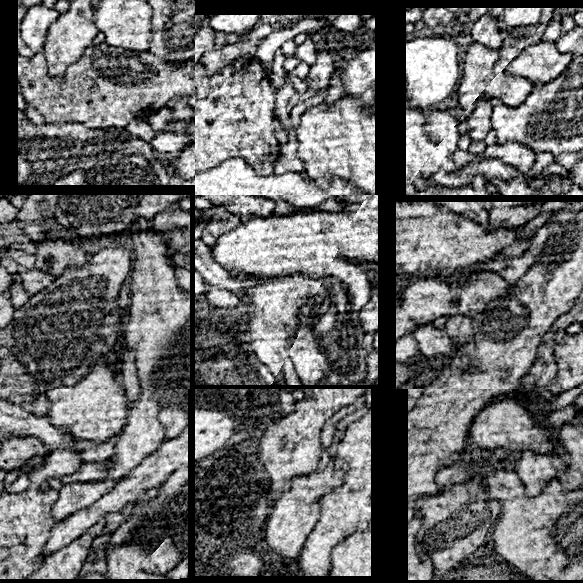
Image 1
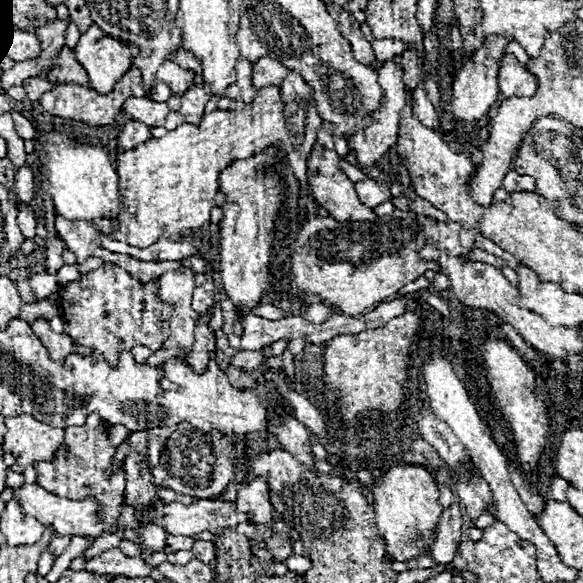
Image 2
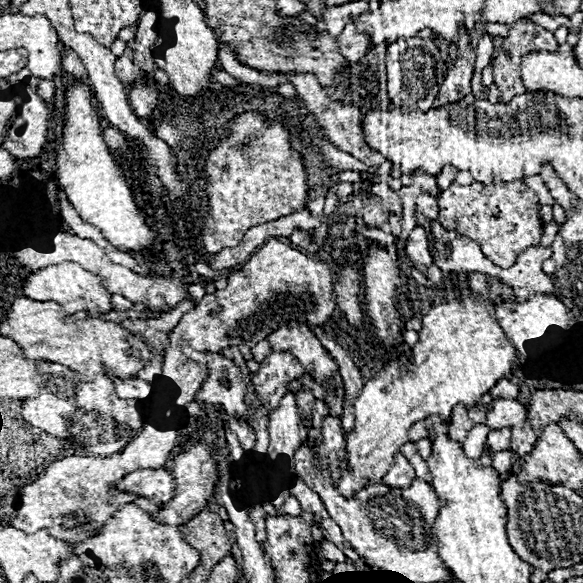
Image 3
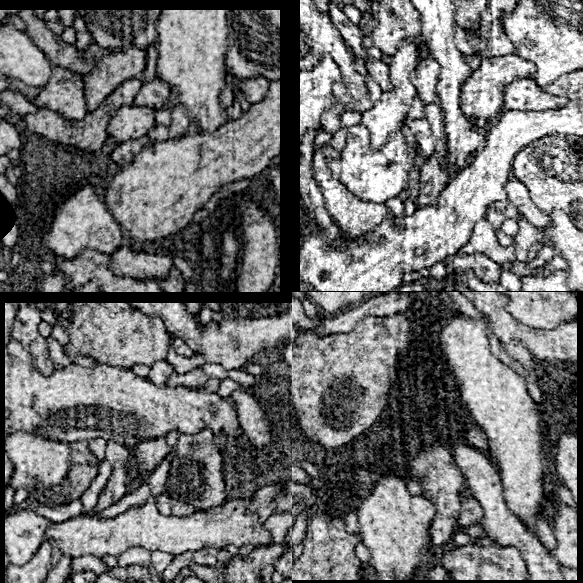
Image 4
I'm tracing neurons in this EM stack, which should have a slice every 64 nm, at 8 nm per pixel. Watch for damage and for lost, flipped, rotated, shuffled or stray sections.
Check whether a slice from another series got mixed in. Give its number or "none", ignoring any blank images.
none

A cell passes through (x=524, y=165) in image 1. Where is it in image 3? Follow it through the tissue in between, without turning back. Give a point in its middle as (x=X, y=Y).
(x=500, y=461)

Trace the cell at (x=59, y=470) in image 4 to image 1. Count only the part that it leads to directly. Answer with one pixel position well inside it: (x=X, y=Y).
(x=127, y=22)

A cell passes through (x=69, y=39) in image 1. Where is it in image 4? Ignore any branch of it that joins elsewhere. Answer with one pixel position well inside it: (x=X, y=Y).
(x=144, y=525)

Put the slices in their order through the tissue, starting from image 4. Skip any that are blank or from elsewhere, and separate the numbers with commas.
4, 3, 2, 1

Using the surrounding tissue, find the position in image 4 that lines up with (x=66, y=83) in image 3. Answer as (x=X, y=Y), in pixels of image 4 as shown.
(x=535, y=495)

